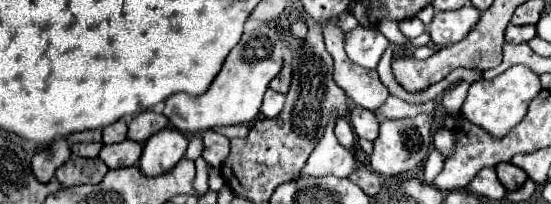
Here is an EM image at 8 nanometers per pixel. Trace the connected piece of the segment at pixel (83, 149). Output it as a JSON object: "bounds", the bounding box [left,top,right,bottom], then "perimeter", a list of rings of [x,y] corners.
{"bounds":[71,144,103,158],"perimeter":[[[73,144],[71,152],[75,156],[83,156],[83,158],[95,158],[99,154],[103,144]]]}

